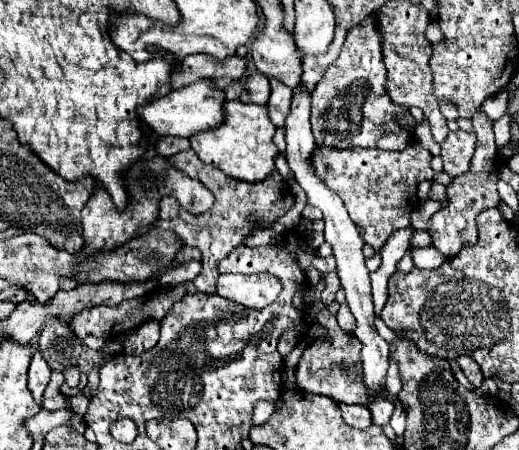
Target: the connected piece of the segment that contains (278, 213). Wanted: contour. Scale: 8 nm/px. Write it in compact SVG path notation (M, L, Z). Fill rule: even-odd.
M187 149L181 151L177 155L173 155L169 159L173 165L177 165L185 175L189 175L191 179L199 179L205 187L209 187L209 191L215 197L215 203L209 211L201 213L201 215L193 215L187 213L177 199L173 197L163 197L163 201L159 203L159 215L155 225L161 229L171 229L175 231L177 239L183 245L191 245L195 249L201 251L201 273L193 279L193 283L197 285L197 289L205 291L205 293L215 293L215 281L219 277L217 273L217 265L219 261L229 255L239 243L241 239L245 239L249 235L251 229L255 229L255 225L249 223L251 215L257 215L265 221L265 225L273 223L275 219L283 217L295 203L291 189L287 187L287 183L281 179L281 175L277 171L273 171L265 181L259 183L247 183L247 181L237 181L237 179L229 179L227 175L219 173L219 169L205 165L203 161L199 161L199 157Z

